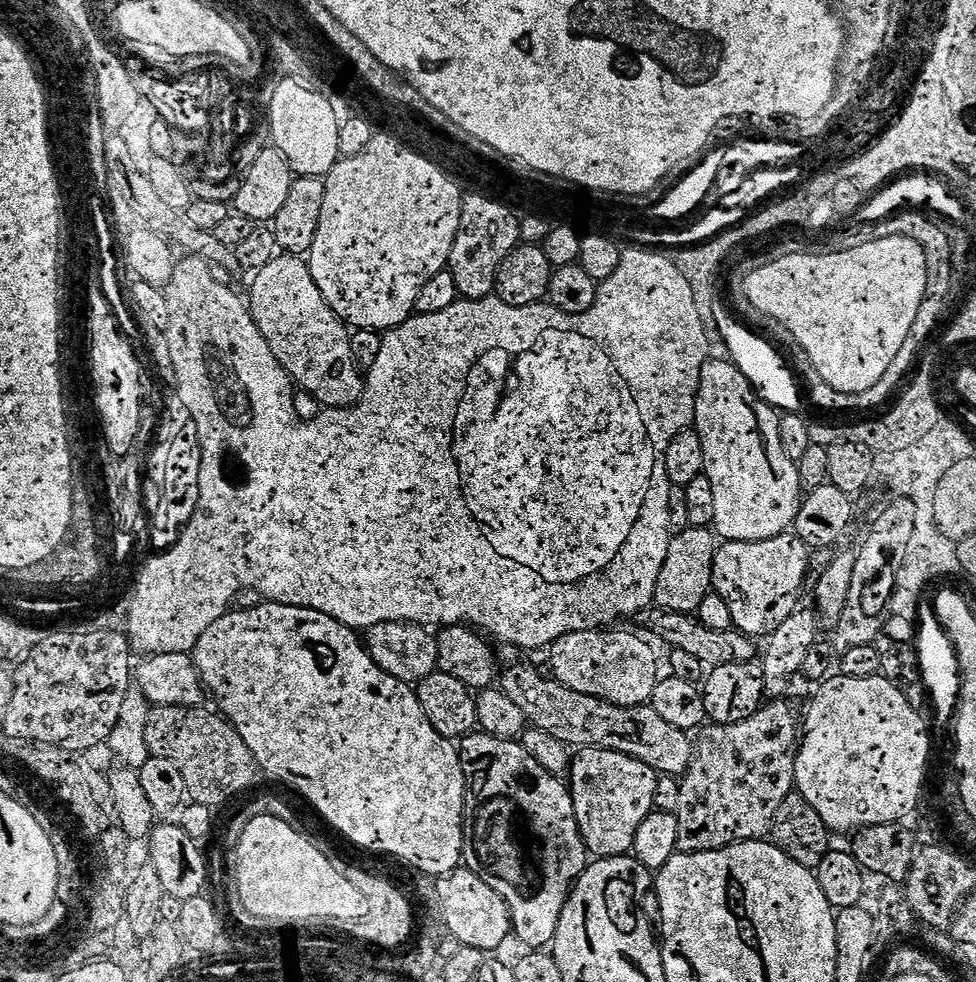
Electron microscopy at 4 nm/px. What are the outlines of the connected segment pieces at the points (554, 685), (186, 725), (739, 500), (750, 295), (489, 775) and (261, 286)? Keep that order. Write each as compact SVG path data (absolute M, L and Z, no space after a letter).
M500 644L495 653L498 687L506 694L506 698L510 698L510 702L514 702L514 706L518 706L518 710L522 710L525 721L531 727L553 735L576 750L605 748L611 752L621 752L638 762L646 762L646 766L650 766L658 774L680 778L691 768L694 759L694 740L693 744L691 740L693 737L678 726L670 726L670 722L666 722L666 718L662 718L662 714L658 714L652 707L623 708L602 698L594 698L590 694L578 694L578 690L570 690L566 685L559 684L555 678L549 678L547 675L544 677L534 665L520 660L521 649L512 644Z
M178 706L153 707L146 722L146 746L149 753L158 758L170 758L183 766L184 772L190 781L190 796L195 803L205 804L206 807L216 810L219 804L240 796L258 777L258 765L250 746L242 742L242 738L235 728L228 723L223 715L215 711L203 712L203 707L179 708Z
M710 358L702 366L694 430L702 438L703 475L712 487L711 523L717 537L727 542L785 535L800 509L799 467L782 450L777 409L760 396L731 359Z
M905 236L866 242L858 250L813 252L792 252L754 269L744 280L743 295L784 325L785 333L810 354L815 369L834 390L868 392L877 387L911 334L927 294L928 256L917 240Z
M473 734L463 737L459 741L460 761L464 767L464 777L468 780L468 788L470 796L477 800L480 805L476 808L476 829L470 832L470 852L476 855L480 865L478 865L480 876L486 882L486 886L490 886L490 890L494 890L508 904L508 909L512 915L512 927L514 929L515 939L520 939L528 950L544 950L551 945L552 939L556 936L558 930L558 922L562 910L568 901L568 894L572 891L577 880L580 879L584 869L590 863L590 853L588 847L584 845L584 839L580 833L580 827L576 821L574 814L574 802L569 785L563 779L550 774L550 770L543 769L542 766L534 760L520 742L514 740L500 740L497 736L486 736L483 734Z
M282 254L270 266L255 273L256 281L252 284L250 311L262 338L278 358L278 362L287 370L289 376L301 389L309 392L328 410L348 410L353 404L359 404L366 387L362 368L356 365L356 356L352 353L352 340L348 337L349 329L336 311L326 302L322 290L314 282L307 263L299 255Z

